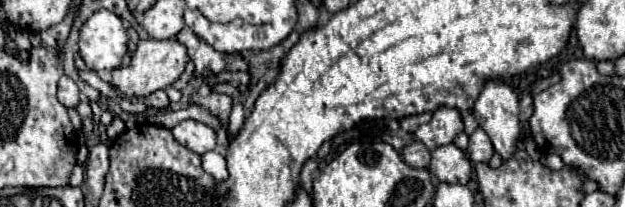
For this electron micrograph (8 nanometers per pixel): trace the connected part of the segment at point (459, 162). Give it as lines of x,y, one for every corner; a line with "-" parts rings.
451,143
451,145
437,147
435,151
431,151
429,171
437,175
439,181
467,185
471,179
471,161
461,149
457,149

